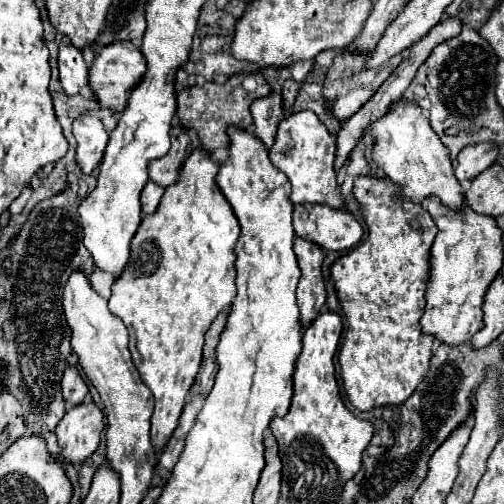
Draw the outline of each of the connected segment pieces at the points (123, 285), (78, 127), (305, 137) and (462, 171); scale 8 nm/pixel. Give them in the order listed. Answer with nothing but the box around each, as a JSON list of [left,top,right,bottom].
[[108,149,240,453],[74,115,108,175],[268,111,344,209],[454,143,498,181]]

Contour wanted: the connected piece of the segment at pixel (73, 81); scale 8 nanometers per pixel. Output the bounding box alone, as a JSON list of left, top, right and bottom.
[58,43,88,95]

